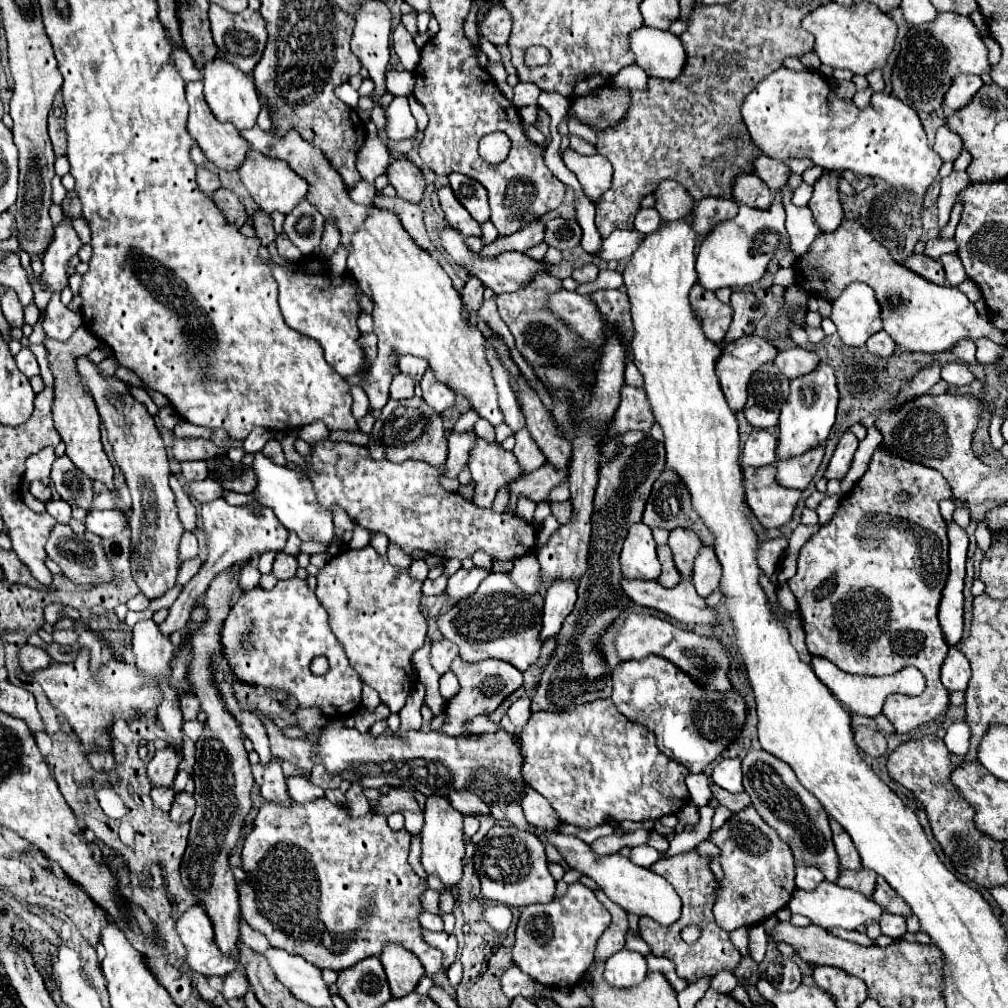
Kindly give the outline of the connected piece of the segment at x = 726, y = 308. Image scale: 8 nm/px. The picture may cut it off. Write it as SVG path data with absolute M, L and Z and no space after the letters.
M699 282L691 288L689 300L691 300L691 306L697 310L701 322L703 322L705 336L709 340L713 340L715 344L719 344L723 340L729 324L731 324L731 316L733 316L731 304L723 304L715 296L715 292L701 288Z

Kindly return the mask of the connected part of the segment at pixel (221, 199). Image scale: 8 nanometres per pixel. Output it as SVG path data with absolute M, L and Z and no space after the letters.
M219 188L213 196L213 202L219 206L219 210L221 210L221 214L225 216L225 220L231 224L231 226L243 226L243 222L247 220L247 214L245 214L245 206L241 204L241 200L233 194L233 192L229 192L229 190L225 190L225 188Z

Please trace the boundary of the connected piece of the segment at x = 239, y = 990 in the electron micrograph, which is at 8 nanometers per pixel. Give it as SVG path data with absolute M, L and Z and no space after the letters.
M237 968L237 970L233 970L231 974L227 974L227 976L223 978L223 990L221 990L221 994L223 994L227 1000L231 1000L231 998L241 998L241 996L245 996L245 992L247 992L249 988L251 988L251 986L249 986L249 980L247 980L243 968Z

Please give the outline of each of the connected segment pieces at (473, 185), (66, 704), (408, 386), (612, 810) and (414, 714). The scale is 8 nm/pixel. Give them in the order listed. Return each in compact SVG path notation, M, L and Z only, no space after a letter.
M449 174L449 184L455 192L455 198L467 208L467 212L479 222L489 220L489 204L487 204L487 190L477 184L477 180L463 176L463 174Z
M81 648L75 662L71 664L59 664L51 662L45 670L33 670L29 676L41 684L51 704L65 716L65 720L71 724L73 732L79 736L81 744L85 746L85 752L91 750L109 750L113 752L113 736L111 726L117 718L131 722L133 718L139 718L139 712L151 710L153 704L161 700L155 686L145 680L135 666L123 664L117 660L103 662L95 672L89 666L89 648Z
M395 374L395 378L393 378L393 382L391 382L391 392L389 392L389 396L391 398L397 398L397 400L403 400L403 398L409 398L409 396L413 396L413 380L409 378L409 376L405 376L405 374Z
M609 698L581 704L573 712L533 712L529 722L519 732L519 744L523 754L521 772L525 782L551 802L553 810L565 824L591 830L613 820L647 822L667 814L677 814L689 802L689 792L685 786L689 770L667 758L657 748L655 734L645 726L621 716Z
M417 682L417 686L413 688L413 694L409 696L409 702L403 706L403 710L399 712L401 716L401 728L399 730L421 730L423 718L421 718L421 704L423 704L423 696L425 696L425 688L421 682Z

